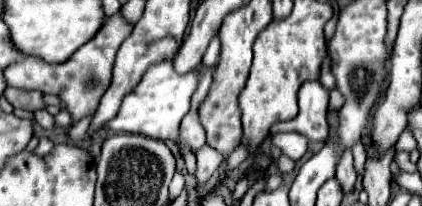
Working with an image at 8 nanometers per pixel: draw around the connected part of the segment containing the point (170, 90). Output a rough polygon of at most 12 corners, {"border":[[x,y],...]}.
{"border":[[219,37],[199,67],[179,75],[153,63],[125,95],[117,133],[177,139],[201,69],[215,67]]}

